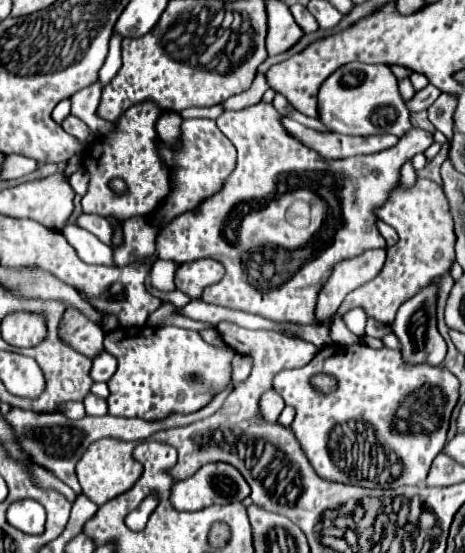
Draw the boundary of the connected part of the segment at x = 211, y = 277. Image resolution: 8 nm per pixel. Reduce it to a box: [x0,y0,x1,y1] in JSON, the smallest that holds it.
[176,259,224,299]

